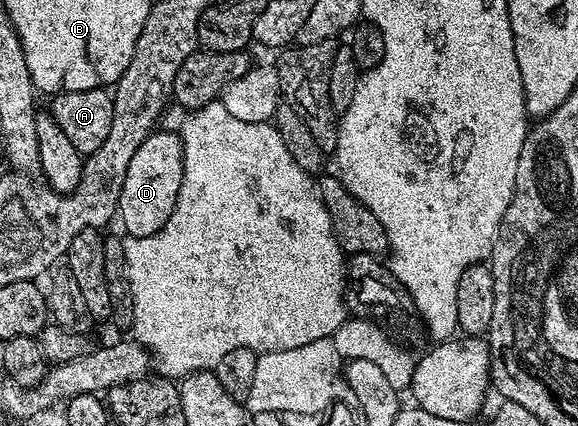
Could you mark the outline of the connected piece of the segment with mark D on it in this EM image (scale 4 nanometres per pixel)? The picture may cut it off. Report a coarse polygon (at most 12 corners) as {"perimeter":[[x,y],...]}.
{"perimeter":[[177,132],[140,143],[118,217],[132,237],[158,233],[184,179]]}

